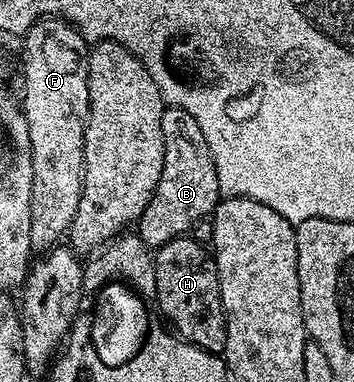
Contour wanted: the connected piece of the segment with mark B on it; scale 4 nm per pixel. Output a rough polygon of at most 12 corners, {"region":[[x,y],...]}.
{"region":[[162,114],[162,178],[138,221],[149,250],[191,233],[222,199],[210,144]]}

